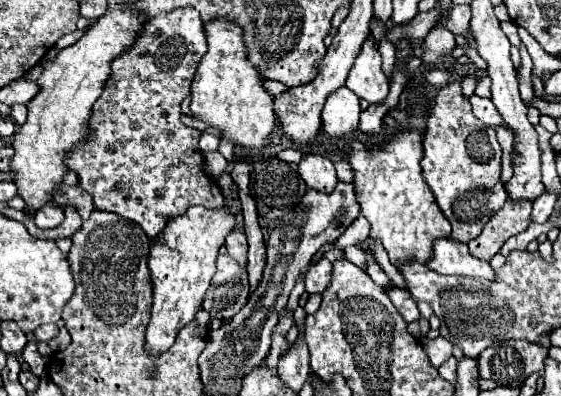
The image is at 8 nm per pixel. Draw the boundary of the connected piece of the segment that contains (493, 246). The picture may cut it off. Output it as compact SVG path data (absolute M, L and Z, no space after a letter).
M508 199L506 207L502 207L490 219L482 235L470 241L468 245L470 253L478 259L490 261L510 237L522 233L530 225L530 211L532 211L530 201L522 201L522 205L514 205L514 201Z

